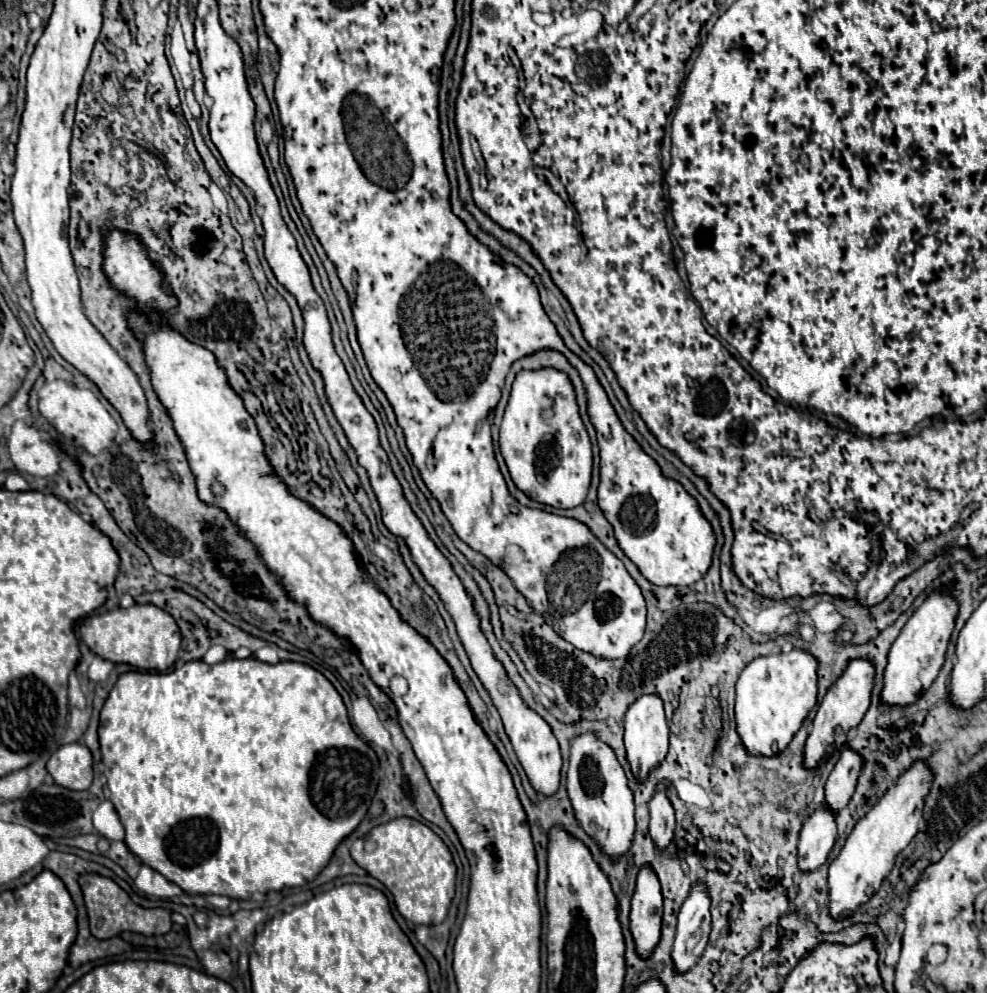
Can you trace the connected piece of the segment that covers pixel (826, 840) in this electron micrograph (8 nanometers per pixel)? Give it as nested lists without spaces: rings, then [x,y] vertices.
[[[822,805],[814,811],[802,825],[800,843],[798,843],[798,867],[804,873],[816,871],[826,863],[836,837],[836,821],[834,815]]]

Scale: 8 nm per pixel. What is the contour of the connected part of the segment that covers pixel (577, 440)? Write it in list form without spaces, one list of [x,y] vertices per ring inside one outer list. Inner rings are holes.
[[[556,369],[520,371],[500,425],[500,453],[514,485],[530,499],[556,509],[584,503],[592,477],[592,449],[578,415],[574,389]]]

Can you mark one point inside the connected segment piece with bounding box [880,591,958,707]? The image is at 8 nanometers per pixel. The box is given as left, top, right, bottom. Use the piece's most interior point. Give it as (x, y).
(915, 659)

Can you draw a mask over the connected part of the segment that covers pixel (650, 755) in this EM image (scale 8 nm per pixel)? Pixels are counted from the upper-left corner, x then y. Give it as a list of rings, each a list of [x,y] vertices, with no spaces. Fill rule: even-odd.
[[[644,695],[636,703],[632,703],[624,717],[624,745],[632,775],[638,779],[646,779],[664,761],[668,753],[668,723],[660,697]]]

